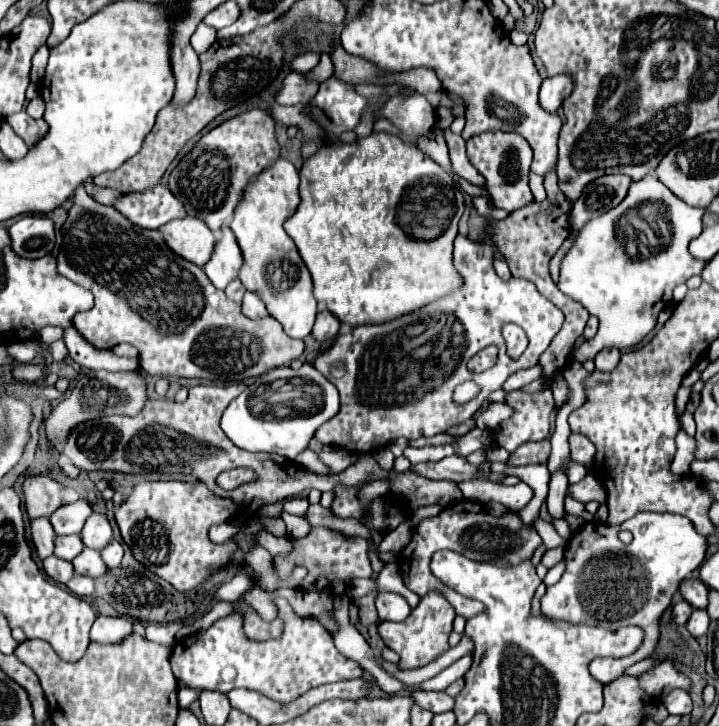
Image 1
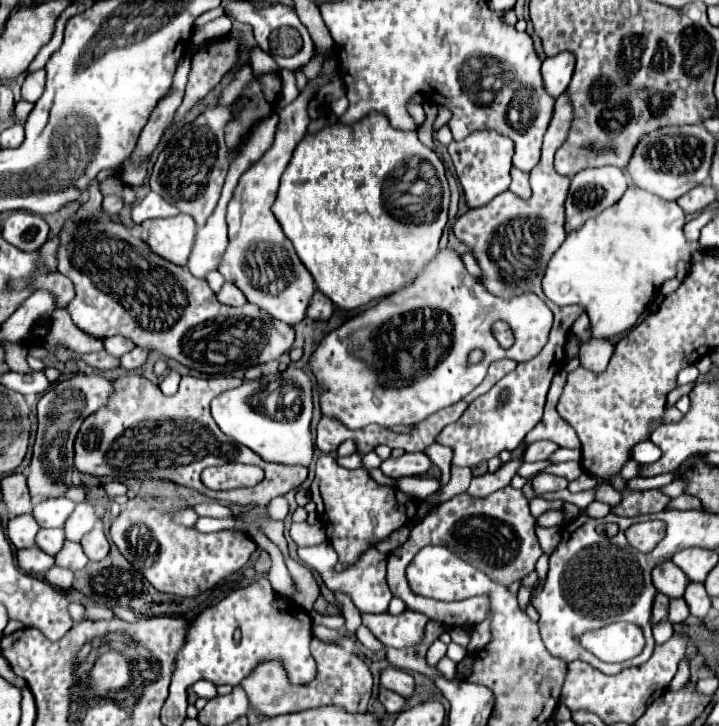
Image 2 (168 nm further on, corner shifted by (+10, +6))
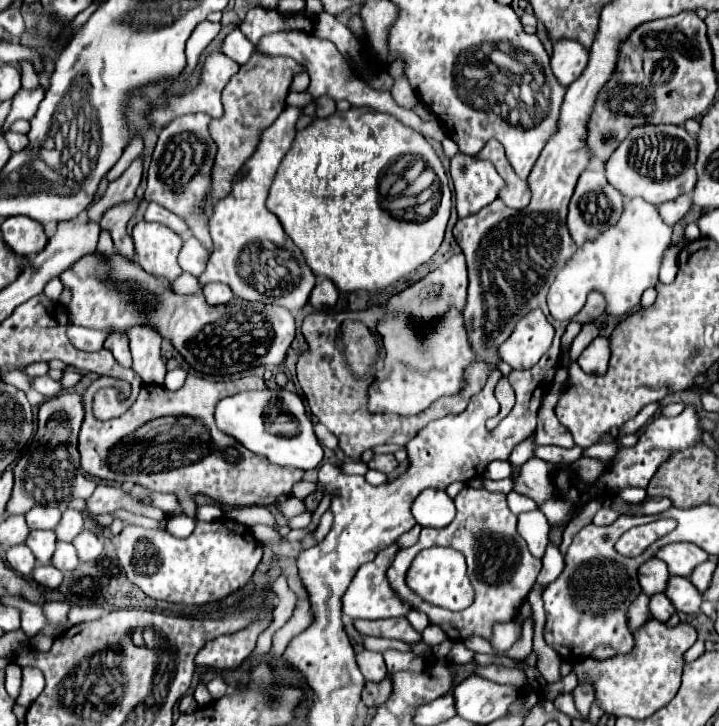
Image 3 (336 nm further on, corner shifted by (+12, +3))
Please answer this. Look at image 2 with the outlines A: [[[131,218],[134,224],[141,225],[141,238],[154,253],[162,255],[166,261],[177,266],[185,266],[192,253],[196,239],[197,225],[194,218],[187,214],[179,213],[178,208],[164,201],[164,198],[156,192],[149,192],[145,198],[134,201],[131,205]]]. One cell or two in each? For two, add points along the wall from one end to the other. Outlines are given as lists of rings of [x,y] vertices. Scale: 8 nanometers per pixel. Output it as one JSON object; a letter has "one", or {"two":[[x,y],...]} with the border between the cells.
{"A":{"two":[[178,212],[176,215],[168,217],[147,219],[141,225]]}}

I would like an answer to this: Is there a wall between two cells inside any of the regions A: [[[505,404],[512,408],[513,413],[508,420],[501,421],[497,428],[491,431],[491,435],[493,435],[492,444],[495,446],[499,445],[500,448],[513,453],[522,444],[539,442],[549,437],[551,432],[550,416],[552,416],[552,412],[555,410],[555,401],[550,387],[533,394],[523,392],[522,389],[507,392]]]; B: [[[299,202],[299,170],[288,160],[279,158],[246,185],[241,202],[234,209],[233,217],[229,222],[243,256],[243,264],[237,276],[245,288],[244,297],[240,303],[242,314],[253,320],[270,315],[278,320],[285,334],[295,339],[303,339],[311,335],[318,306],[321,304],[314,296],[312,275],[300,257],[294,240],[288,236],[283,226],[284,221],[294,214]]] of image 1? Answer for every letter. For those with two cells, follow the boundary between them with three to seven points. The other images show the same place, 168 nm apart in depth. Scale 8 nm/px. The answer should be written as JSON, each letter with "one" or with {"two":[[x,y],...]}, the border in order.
{"A":"one","B":{"two":[[245,291],[252,291],[263,303],[268,314]]}}

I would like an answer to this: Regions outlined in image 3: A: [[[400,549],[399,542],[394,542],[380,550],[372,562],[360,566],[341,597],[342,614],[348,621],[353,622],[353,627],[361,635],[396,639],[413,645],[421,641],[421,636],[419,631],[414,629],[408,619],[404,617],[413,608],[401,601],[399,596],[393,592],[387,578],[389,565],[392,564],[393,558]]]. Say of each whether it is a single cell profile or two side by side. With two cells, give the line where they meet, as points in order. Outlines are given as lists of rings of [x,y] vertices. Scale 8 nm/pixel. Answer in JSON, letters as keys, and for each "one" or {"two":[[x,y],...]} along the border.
{"A":{"two":[[403,617],[357,618],[352,621]]}}

